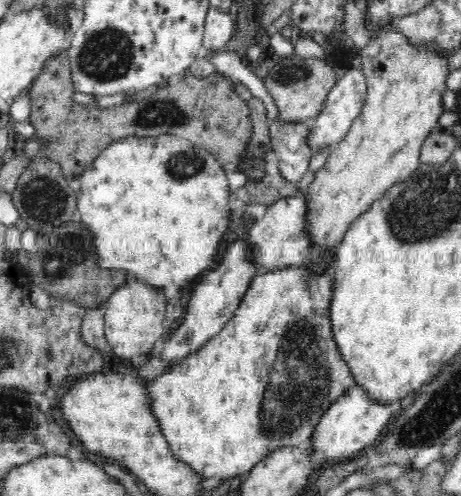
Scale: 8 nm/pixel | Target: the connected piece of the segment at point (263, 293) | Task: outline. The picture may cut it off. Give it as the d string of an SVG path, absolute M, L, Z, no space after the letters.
M328 248L325 250L325 265L321 271L304 264L272 267L268 272L256 275L239 310L236 310L234 317L227 321L224 328L209 338L209 341L205 342L198 350L192 351L179 361L166 365L163 368L163 373L148 386L150 387L150 395L152 395L152 400L150 400L152 401L152 409L160 421L164 437L171 444L172 451L175 452L176 457L190 463L190 467L200 471L204 477L226 479L240 476L251 471L256 463L270 454L274 448L309 443L312 434L316 432L320 418L324 416L324 412L328 410L336 398L340 398L340 395L345 393L345 390L356 385L356 377L352 373L352 367L348 365L348 361L340 353L334 331L332 331L332 319L330 319L332 292L334 292L334 282L336 282L336 263L334 262L336 262L336 248Z

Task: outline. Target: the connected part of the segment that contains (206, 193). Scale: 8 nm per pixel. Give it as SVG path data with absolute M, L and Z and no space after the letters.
M160 135L157 137L126 137L109 144L100 154L88 163L82 174L78 176L81 183L77 195L77 209L81 213L81 220L88 225L91 232L95 233L95 246L98 249L98 265L108 269L129 270L133 272L138 281L157 287L164 286L188 286L198 282L202 275L211 269L214 264L214 256L218 254L220 242L224 234L231 230L232 226L232 192L226 178L226 169L218 155L192 143L190 139L178 135Z

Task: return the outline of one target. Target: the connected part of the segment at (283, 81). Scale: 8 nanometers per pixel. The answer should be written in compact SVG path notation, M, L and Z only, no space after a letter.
M296 56L280 59L262 77L264 86L280 109L280 119L284 121L313 121L324 110L326 98L338 80L334 66L330 66L324 58L300 59Z

